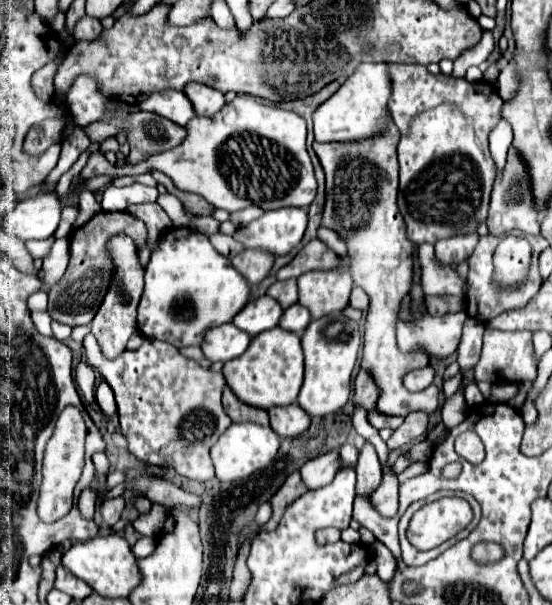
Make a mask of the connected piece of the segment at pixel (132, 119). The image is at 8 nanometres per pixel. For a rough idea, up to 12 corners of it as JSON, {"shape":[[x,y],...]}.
{"shape":[[132,113],[124,123],[92,123],[92,141],[124,133],[130,163],[180,145],[184,127],[156,113]]}

